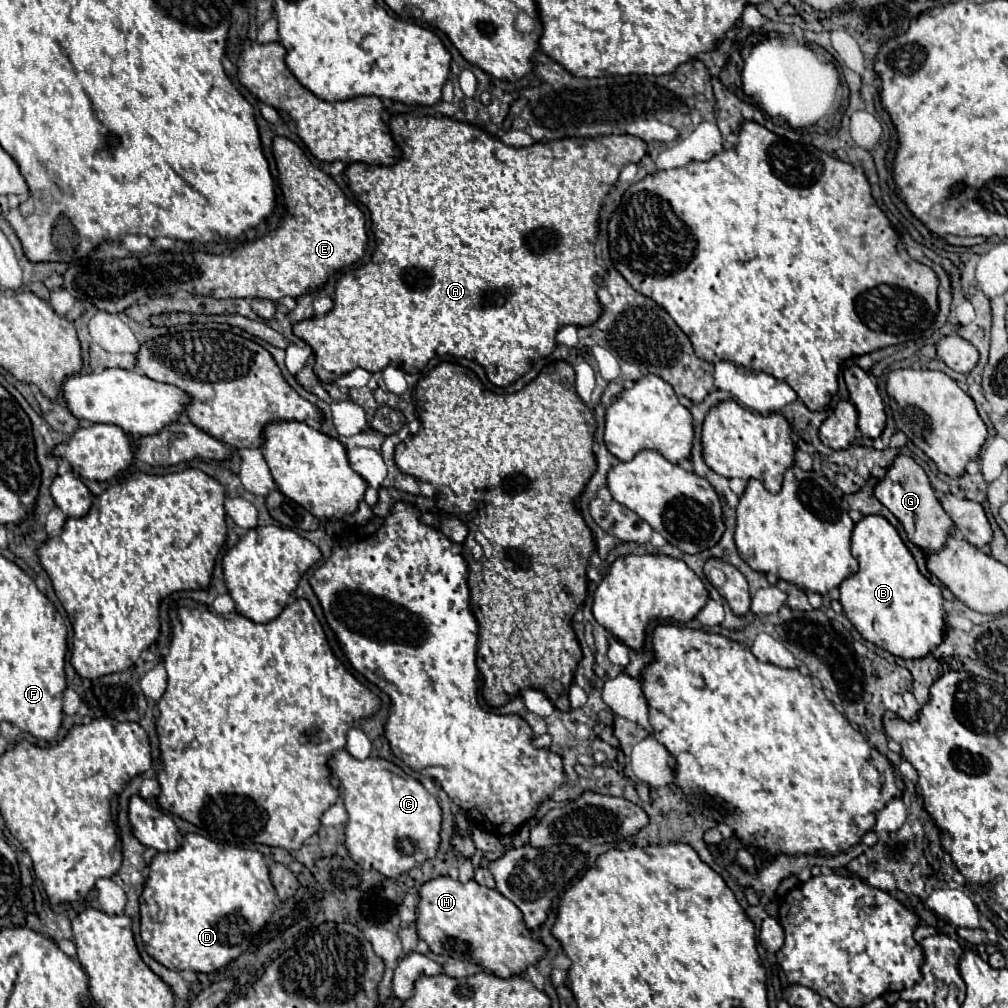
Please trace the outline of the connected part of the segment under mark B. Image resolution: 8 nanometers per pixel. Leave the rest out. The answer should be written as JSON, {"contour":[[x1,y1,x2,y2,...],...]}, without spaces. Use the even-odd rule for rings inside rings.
{"contour":[[866,515,854,525,852,555,858,557,860,567,838,587,838,601,848,621,866,641,896,657,924,657,942,641,946,629,940,587,932,585,918,571,918,565,898,531,882,515]]}

